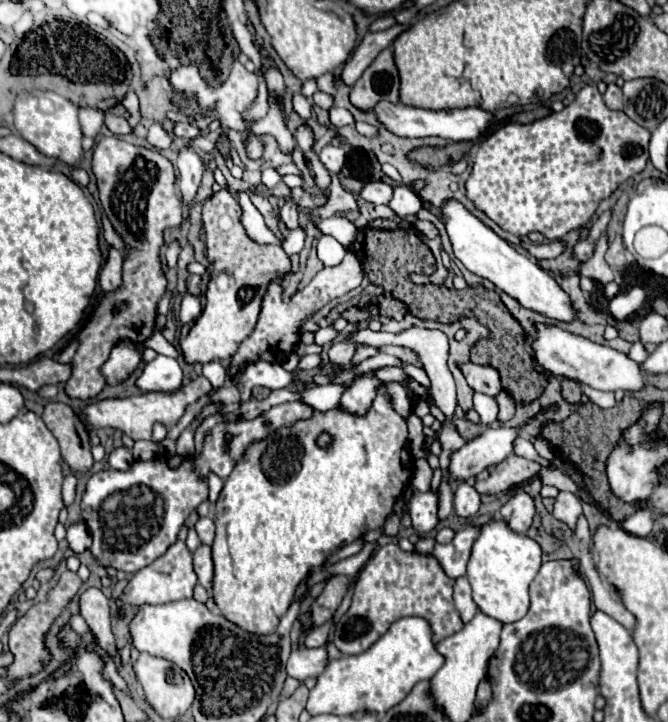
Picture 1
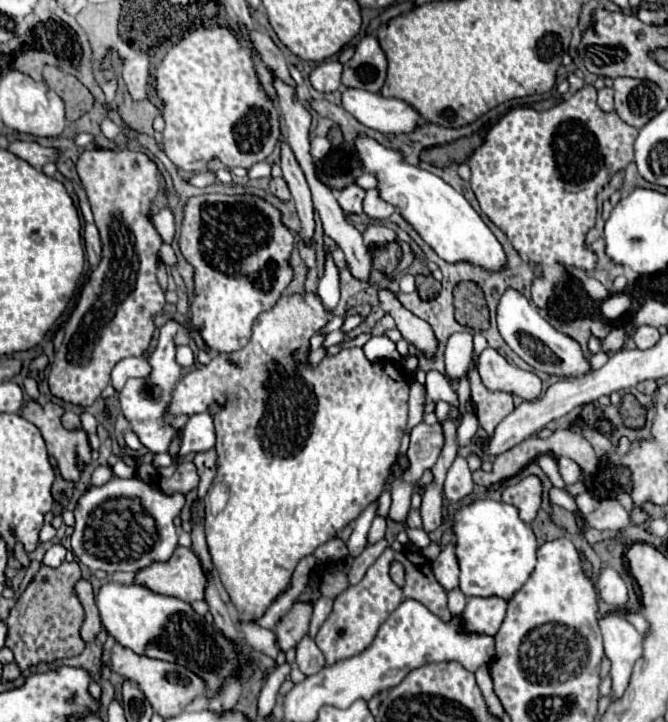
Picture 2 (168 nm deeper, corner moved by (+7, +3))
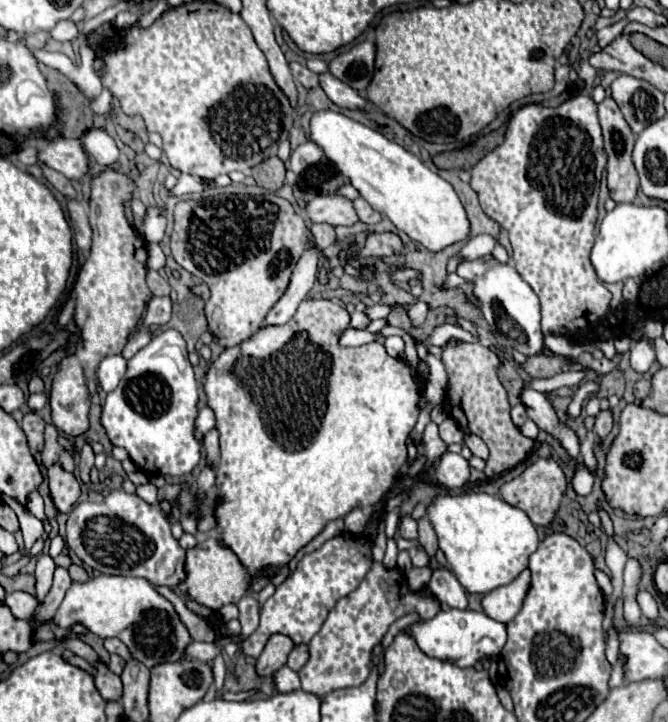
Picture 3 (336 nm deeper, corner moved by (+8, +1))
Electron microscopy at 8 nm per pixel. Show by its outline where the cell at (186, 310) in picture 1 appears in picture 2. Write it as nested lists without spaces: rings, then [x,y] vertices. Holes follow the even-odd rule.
[[[169,319],[161,327],[157,351],[149,357],[149,363],[153,367],[151,375],[147,379],[127,381],[127,385],[119,393],[121,413],[129,421],[131,429],[139,435],[141,443],[145,447],[149,447],[153,453],[165,453],[171,439],[175,437],[175,431],[173,431],[173,427],[169,427],[169,419],[165,417],[165,409],[171,401],[171,391],[173,391],[173,387],[175,387],[175,383],[179,381],[179,375],[181,375],[181,367],[175,363],[175,343],[173,343],[173,337],[175,337],[177,329],[179,329],[179,323],[173,321],[173,319]]]

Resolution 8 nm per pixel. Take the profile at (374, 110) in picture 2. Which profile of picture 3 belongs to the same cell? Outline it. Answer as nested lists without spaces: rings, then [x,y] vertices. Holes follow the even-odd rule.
[[[320,73],[320,87],[324,89],[324,93],[338,105],[338,107],[346,107],[346,109],[362,109],[366,99],[362,99],[352,87],[348,87],[346,83],[342,83],[340,79],[336,79],[330,73]]]

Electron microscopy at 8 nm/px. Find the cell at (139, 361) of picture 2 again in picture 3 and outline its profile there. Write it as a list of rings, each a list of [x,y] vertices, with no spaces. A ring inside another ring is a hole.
[[[110,355],[104,357],[98,365],[98,383],[102,387],[102,391],[110,393],[116,389],[120,377],[126,371],[126,359],[122,355]]]

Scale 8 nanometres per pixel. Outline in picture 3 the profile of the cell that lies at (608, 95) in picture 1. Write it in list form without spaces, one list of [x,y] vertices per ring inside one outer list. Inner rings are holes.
[[[606,97],[600,105],[598,105],[598,115],[600,115],[600,127],[602,127],[602,135],[604,135],[604,151],[608,155],[608,191],[610,197],[616,203],[632,203],[638,195],[638,173],[636,167],[632,163],[632,147],[634,147],[634,133],[628,127],[626,119],[622,117],[616,101],[612,97]]]

